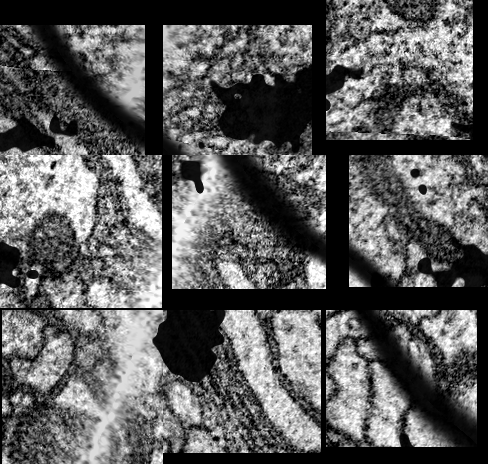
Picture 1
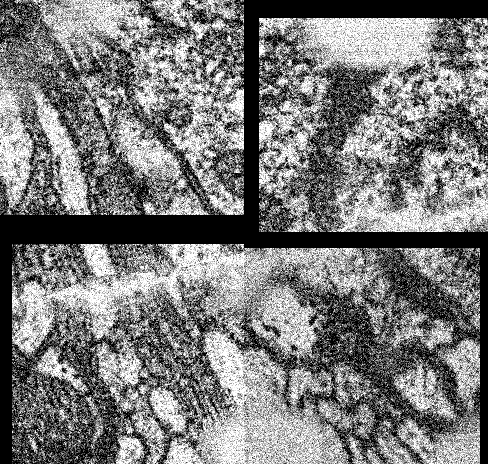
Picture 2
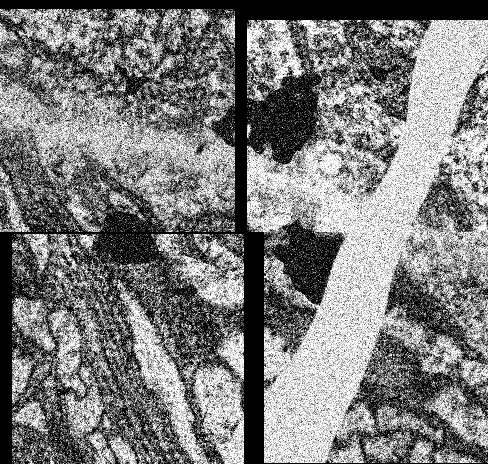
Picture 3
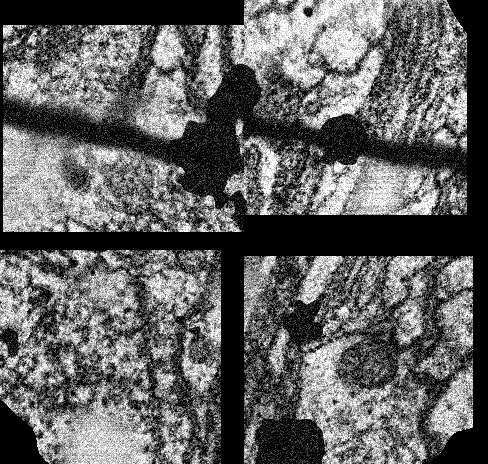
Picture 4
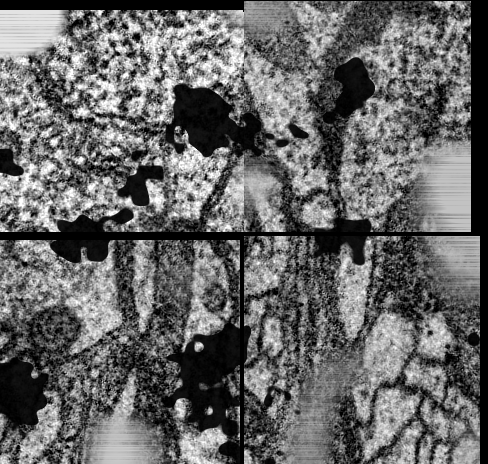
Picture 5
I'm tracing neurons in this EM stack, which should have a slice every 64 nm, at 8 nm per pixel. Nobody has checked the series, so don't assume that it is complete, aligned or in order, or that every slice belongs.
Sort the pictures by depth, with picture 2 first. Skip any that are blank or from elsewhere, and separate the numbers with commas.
2, 1, 3, 5, 4

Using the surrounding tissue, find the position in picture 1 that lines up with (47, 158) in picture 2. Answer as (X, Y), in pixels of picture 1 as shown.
(111, 195)

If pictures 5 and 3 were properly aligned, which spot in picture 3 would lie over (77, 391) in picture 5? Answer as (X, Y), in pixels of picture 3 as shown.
(73, 284)

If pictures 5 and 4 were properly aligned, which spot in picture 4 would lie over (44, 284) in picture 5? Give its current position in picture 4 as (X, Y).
(370, 408)

